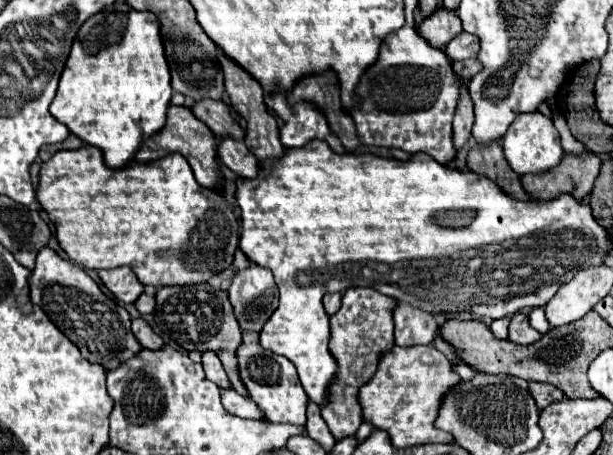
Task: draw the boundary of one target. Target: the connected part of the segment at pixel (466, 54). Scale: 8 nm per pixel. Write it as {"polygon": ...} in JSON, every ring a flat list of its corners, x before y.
{"polygon":[[459,33,455,39,449,41,449,45,445,47,445,53,447,53,447,57,449,57,451,61,477,57,477,53,479,53,479,41,475,39,475,35]]}

